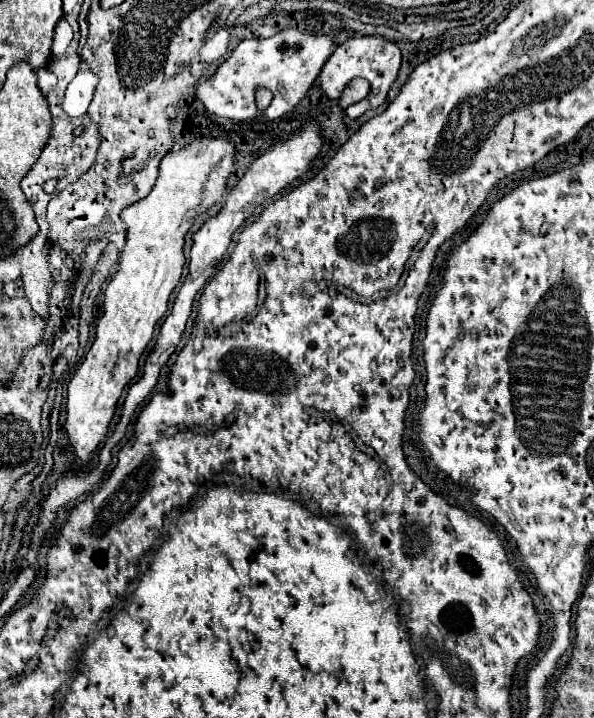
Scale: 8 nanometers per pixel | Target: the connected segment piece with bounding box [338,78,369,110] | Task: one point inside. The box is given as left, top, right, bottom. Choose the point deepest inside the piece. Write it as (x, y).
(358, 89)

